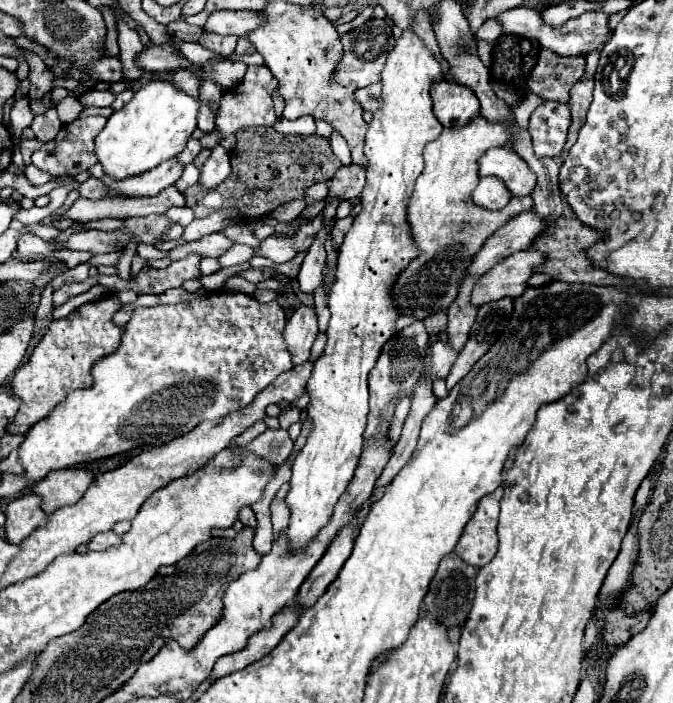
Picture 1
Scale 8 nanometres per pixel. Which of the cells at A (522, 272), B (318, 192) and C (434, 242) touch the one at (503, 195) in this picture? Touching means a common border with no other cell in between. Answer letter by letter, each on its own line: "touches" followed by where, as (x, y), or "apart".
A: apart
B: apart
C: touches (482, 207)

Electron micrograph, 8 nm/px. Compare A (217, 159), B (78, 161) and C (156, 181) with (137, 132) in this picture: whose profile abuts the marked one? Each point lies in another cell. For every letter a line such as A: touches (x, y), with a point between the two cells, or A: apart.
A: apart
B: touches (94, 142)
C: touches (140, 173)

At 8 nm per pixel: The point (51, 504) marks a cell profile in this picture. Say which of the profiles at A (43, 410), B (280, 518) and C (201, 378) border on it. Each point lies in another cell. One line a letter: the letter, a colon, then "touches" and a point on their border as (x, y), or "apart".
A: apart
B: apart
C: touches (54, 471)

